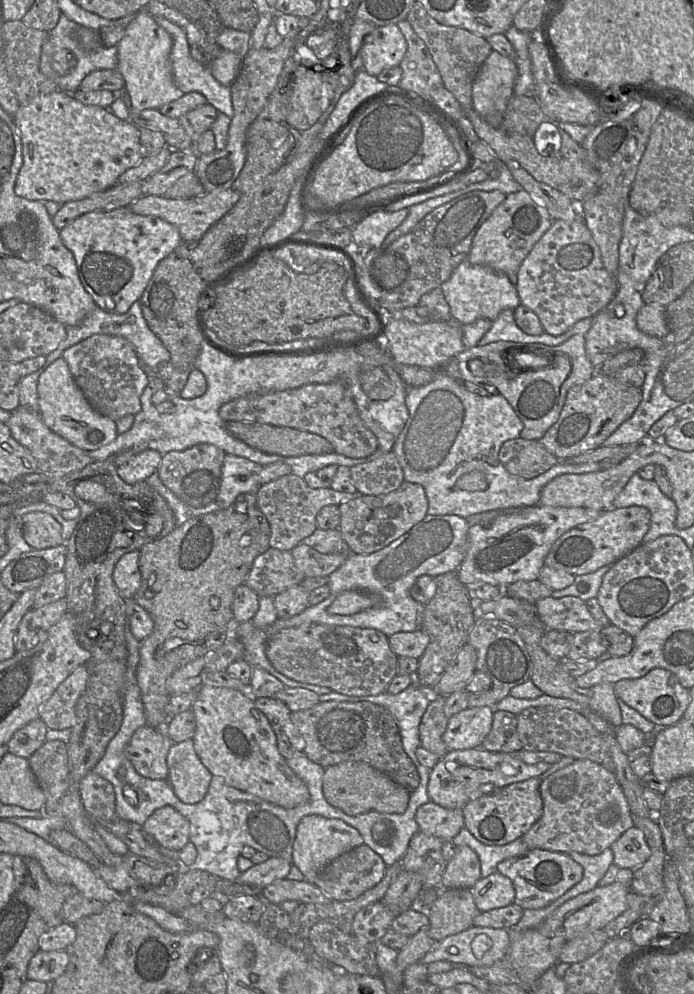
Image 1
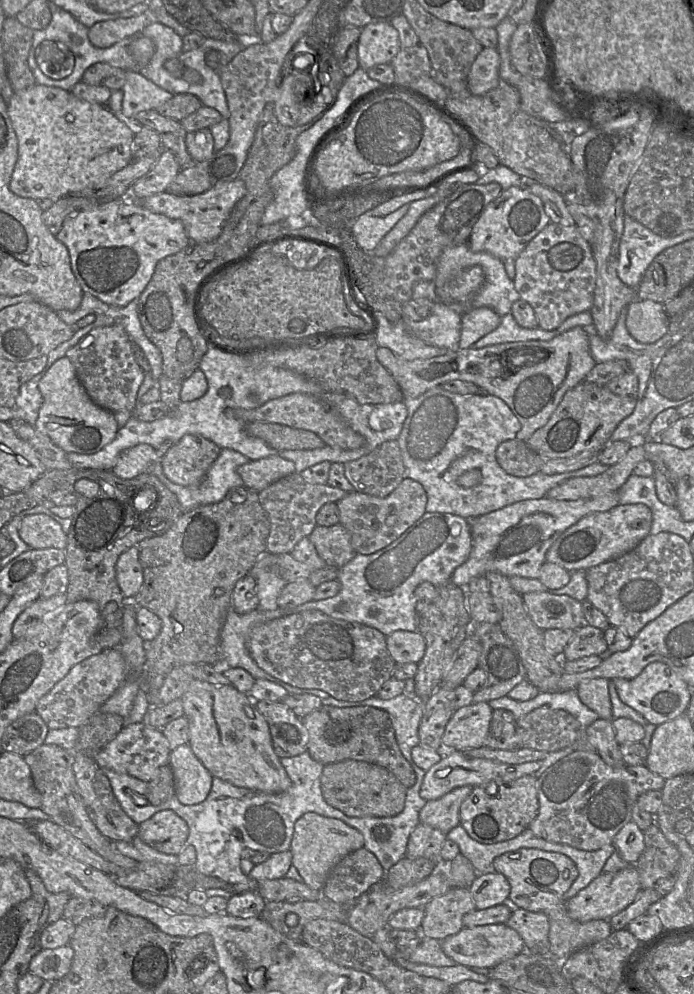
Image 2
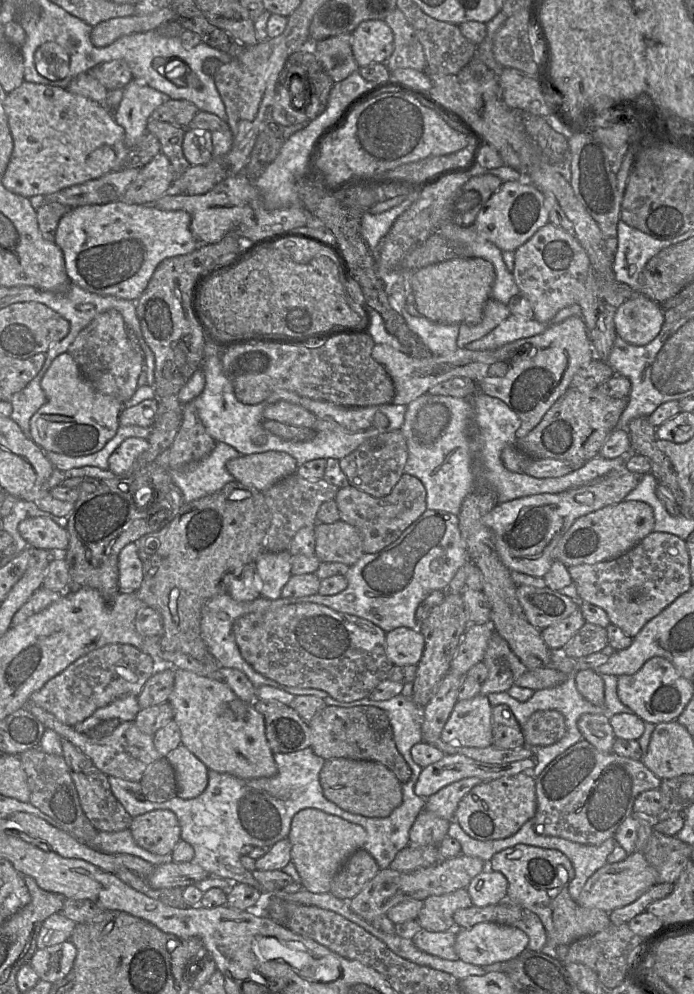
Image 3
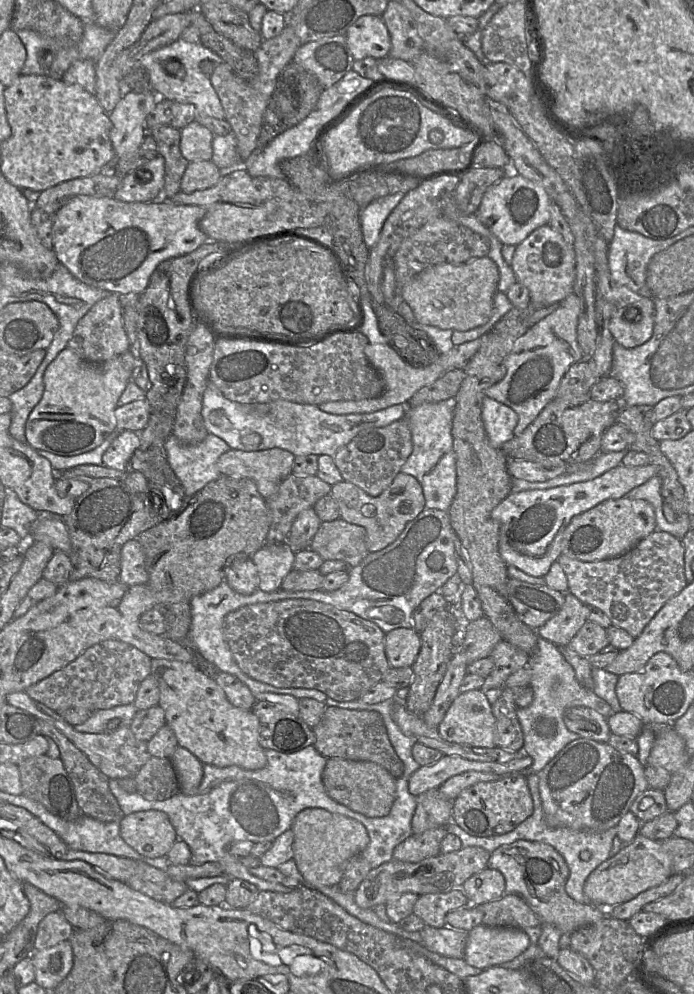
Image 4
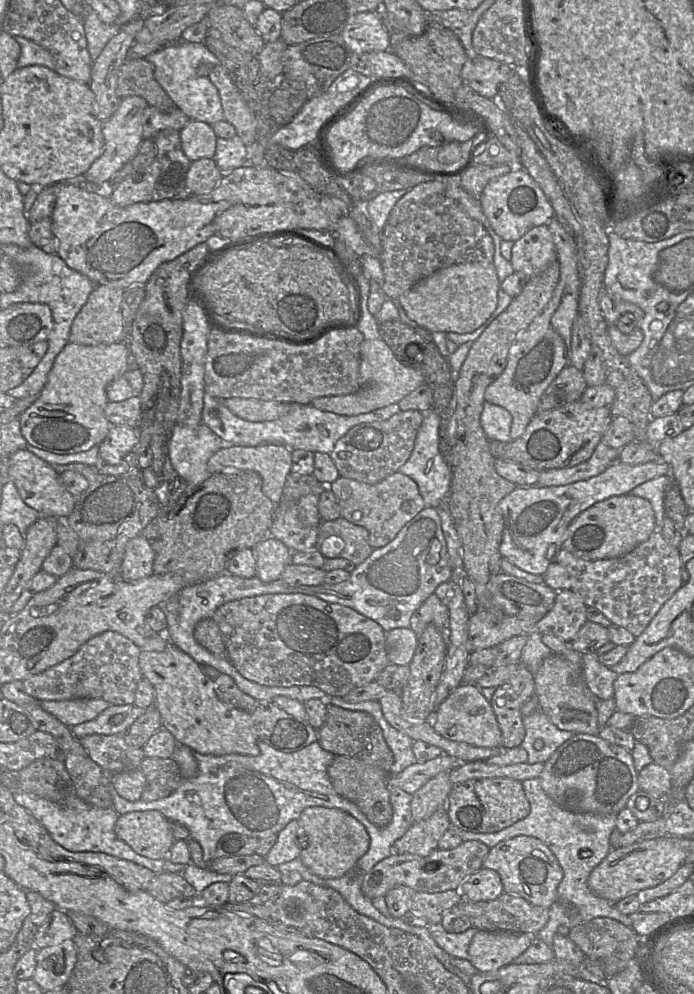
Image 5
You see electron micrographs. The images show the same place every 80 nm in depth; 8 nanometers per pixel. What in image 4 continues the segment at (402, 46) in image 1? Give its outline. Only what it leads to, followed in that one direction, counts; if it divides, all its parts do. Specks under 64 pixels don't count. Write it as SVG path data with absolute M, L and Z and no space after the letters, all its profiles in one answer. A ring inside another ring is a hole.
M361 16L348 28L345 36L354 60L366 57L378 60L390 54L391 37L382 16Z

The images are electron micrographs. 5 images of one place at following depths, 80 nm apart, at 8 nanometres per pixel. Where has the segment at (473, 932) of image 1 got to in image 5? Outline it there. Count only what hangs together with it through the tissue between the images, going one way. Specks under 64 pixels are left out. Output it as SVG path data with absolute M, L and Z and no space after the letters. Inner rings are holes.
M477 930L467 959L479 972L494 971L512 963L530 944L527 933Z

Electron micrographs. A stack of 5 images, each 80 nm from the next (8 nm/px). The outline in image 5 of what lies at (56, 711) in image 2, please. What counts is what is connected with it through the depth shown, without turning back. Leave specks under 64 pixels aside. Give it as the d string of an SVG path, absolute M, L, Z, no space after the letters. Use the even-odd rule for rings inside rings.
M106 631L89 639L70 658L23 680L23 688L25 693L37 701L98 698L110 705L132 705L137 684L143 678L139 666L140 652L140 648L125 636L114 631Z

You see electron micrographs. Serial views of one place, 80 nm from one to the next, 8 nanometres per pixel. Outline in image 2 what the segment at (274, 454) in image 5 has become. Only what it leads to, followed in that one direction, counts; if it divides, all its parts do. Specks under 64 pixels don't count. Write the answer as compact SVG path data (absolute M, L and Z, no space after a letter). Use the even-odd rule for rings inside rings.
M279 455L250 460L237 469L244 486L260 492L275 481L295 472L295 464Z

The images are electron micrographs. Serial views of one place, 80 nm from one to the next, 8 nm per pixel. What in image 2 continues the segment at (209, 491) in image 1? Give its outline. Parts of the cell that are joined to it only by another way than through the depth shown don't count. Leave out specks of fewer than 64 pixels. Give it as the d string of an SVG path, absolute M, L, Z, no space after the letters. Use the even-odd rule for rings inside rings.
M186 434L161 458L165 476L173 483L197 487L218 458L221 448L196 434Z

